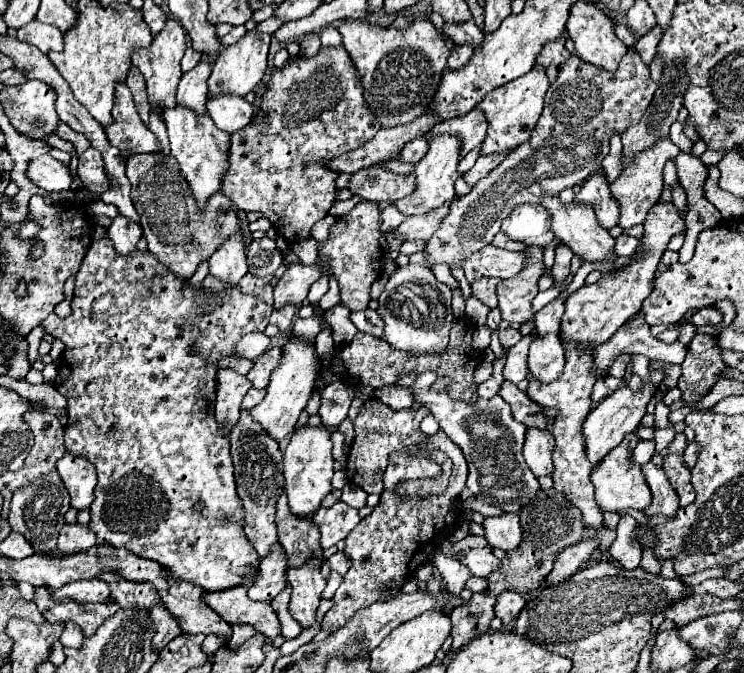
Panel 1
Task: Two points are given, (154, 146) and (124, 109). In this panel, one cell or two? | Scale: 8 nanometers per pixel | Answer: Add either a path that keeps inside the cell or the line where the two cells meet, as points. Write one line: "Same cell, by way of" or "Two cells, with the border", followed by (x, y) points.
Same cell, by way of (138, 129)

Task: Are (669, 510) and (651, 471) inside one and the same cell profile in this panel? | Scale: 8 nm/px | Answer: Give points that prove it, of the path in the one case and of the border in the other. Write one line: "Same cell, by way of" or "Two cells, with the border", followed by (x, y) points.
Same cell, by way of (669, 491)

